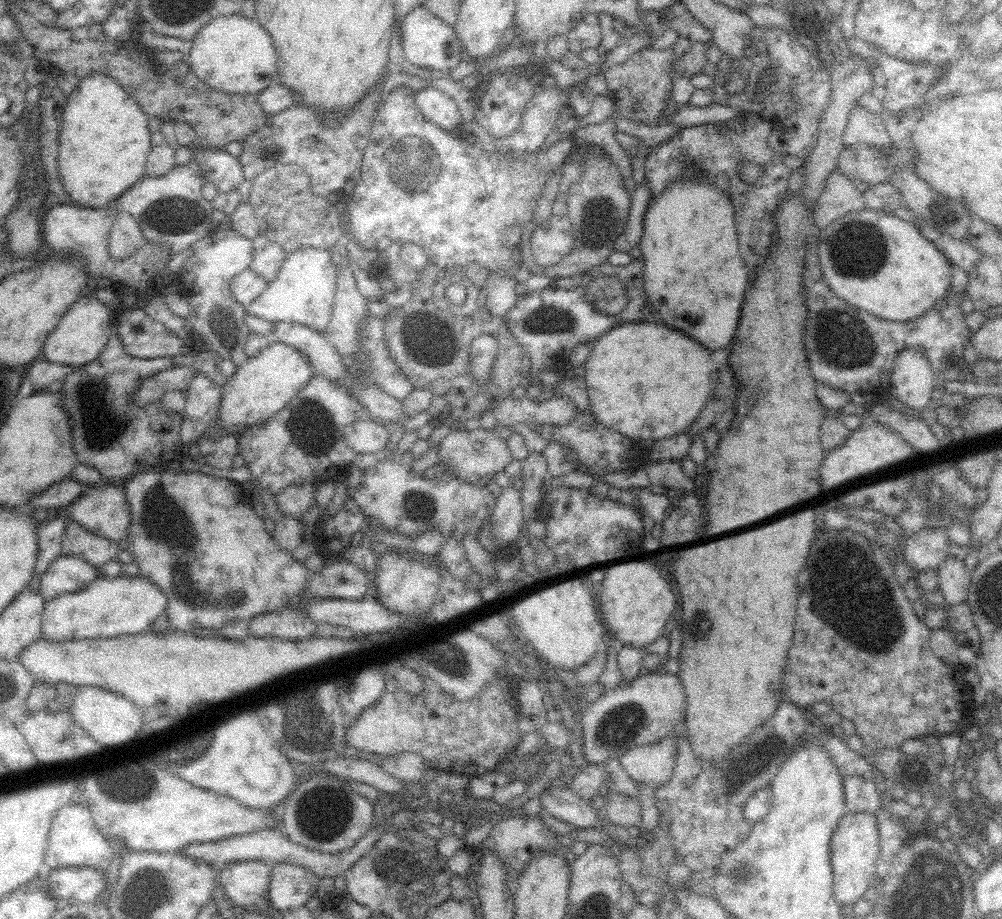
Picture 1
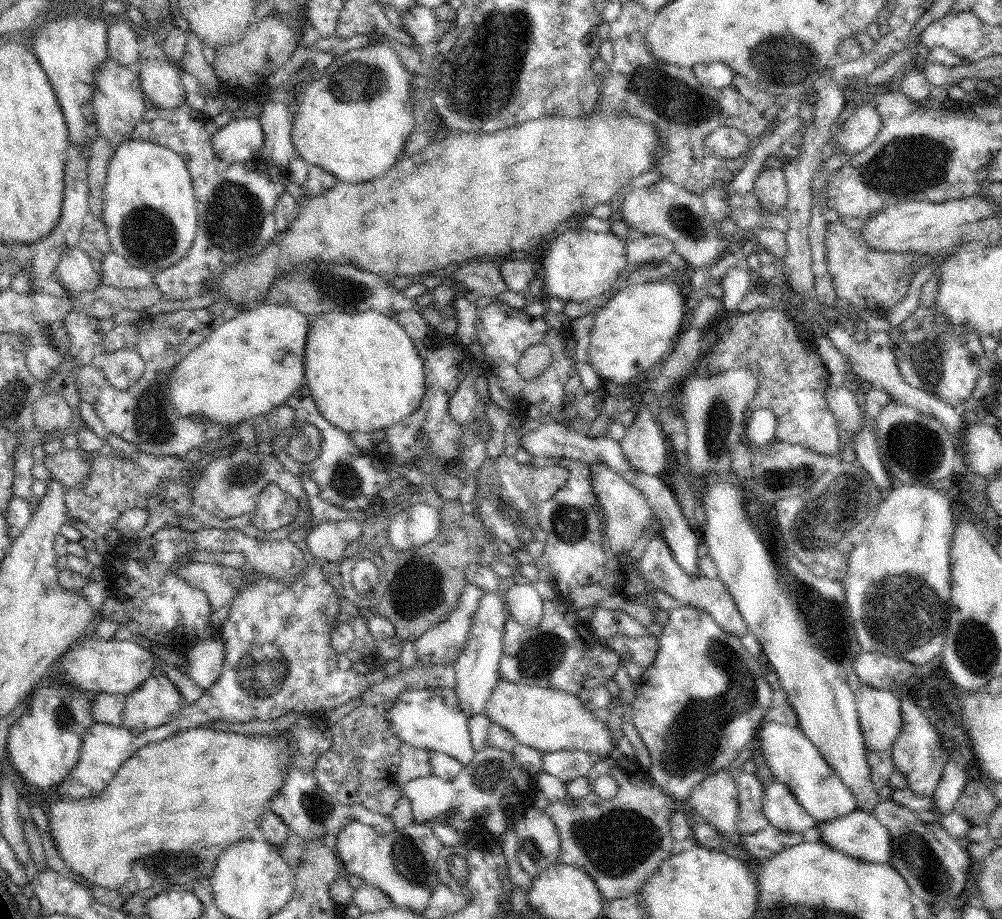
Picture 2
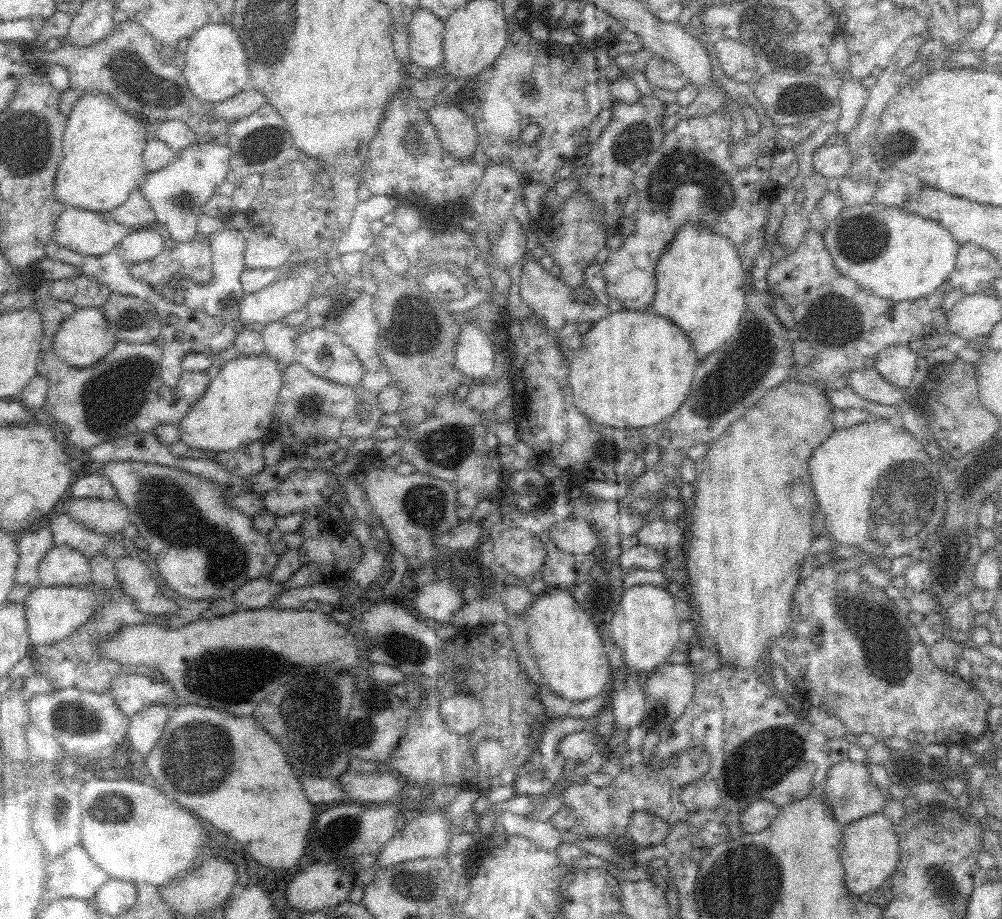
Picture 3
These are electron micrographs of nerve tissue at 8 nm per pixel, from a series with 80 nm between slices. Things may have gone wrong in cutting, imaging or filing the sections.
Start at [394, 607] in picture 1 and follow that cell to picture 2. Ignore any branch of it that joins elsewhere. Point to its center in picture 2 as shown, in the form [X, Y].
[629, 514]

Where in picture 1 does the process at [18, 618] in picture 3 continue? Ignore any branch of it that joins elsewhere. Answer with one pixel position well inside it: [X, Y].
[24, 620]

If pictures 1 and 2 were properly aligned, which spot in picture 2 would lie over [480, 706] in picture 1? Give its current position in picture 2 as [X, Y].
[750, 357]

